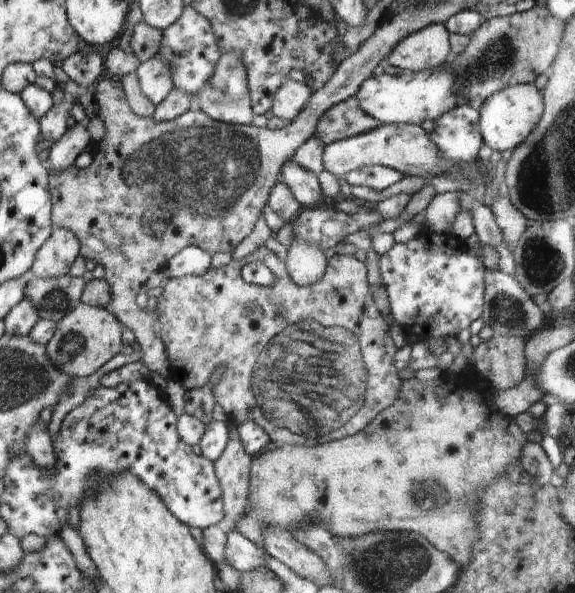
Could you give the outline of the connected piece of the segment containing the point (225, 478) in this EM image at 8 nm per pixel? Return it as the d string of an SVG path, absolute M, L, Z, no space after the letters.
M230 422L228 426L228 443L213 463L217 465L218 480L221 481L225 499L226 516L217 525L224 532L237 530L238 520L246 513L249 504L249 476L253 466L253 456L246 452L239 430Z

